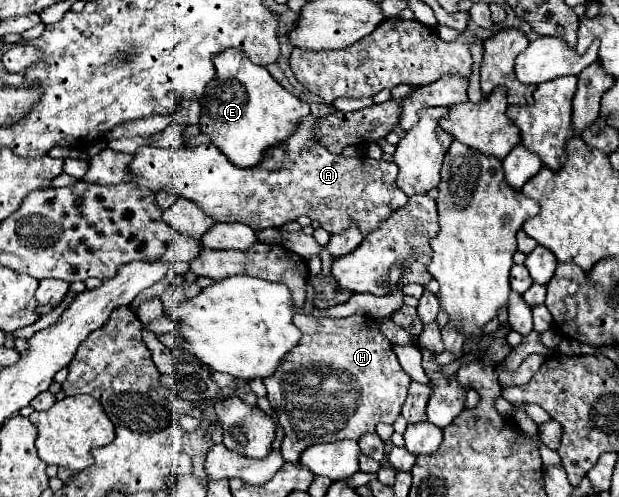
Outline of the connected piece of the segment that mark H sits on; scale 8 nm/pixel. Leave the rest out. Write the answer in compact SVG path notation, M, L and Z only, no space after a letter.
M295 314L295 326L303 330L299 346L287 354L271 378L263 380L267 400L285 432L281 442L285 462L299 464L299 456L311 444L357 440L367 430L373 432L377 422L395 422L411 378L399 366L389 340L379 332L377 320L359 314L347 318Z

